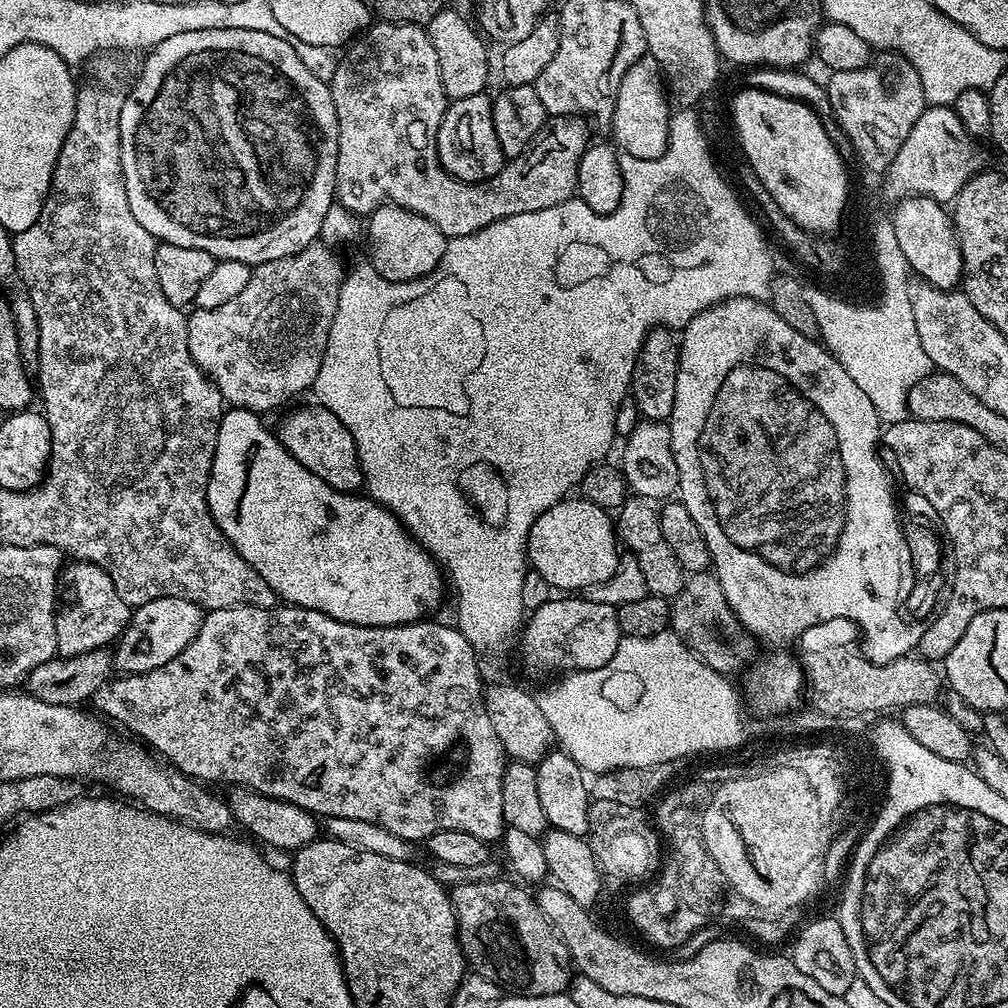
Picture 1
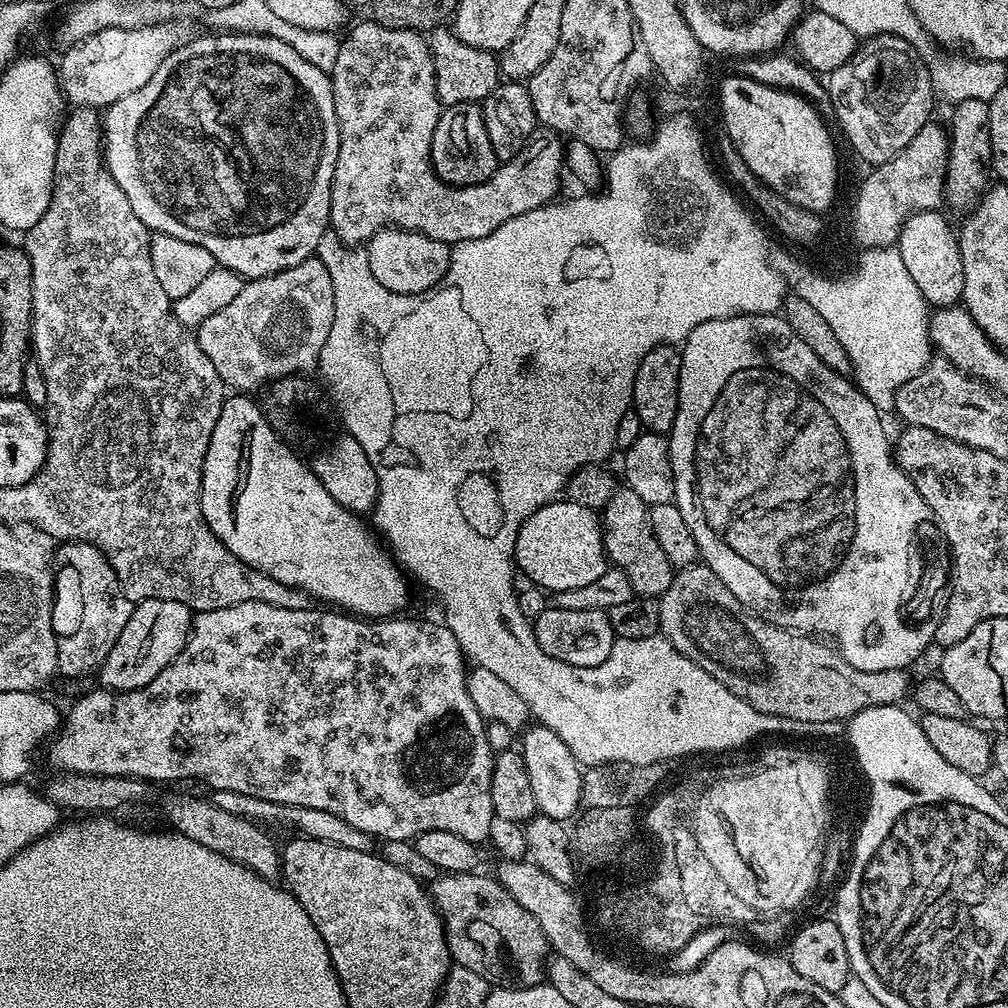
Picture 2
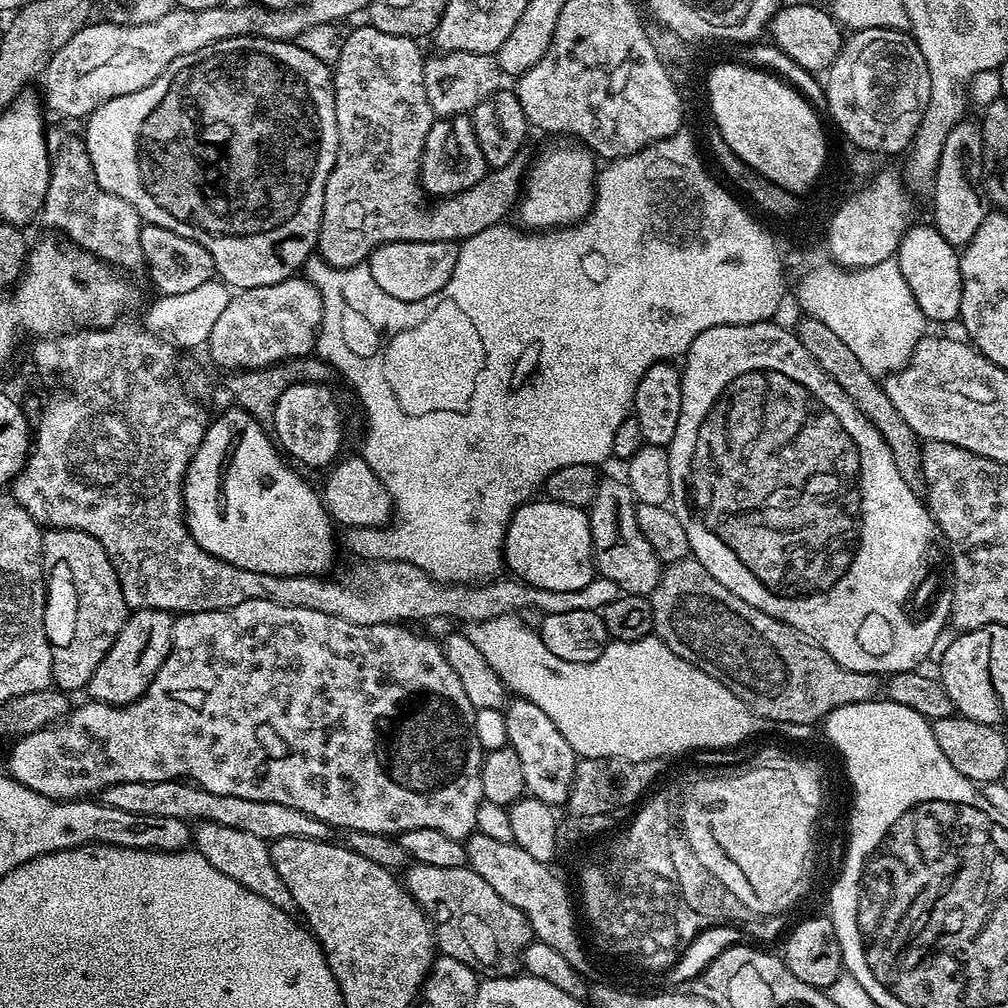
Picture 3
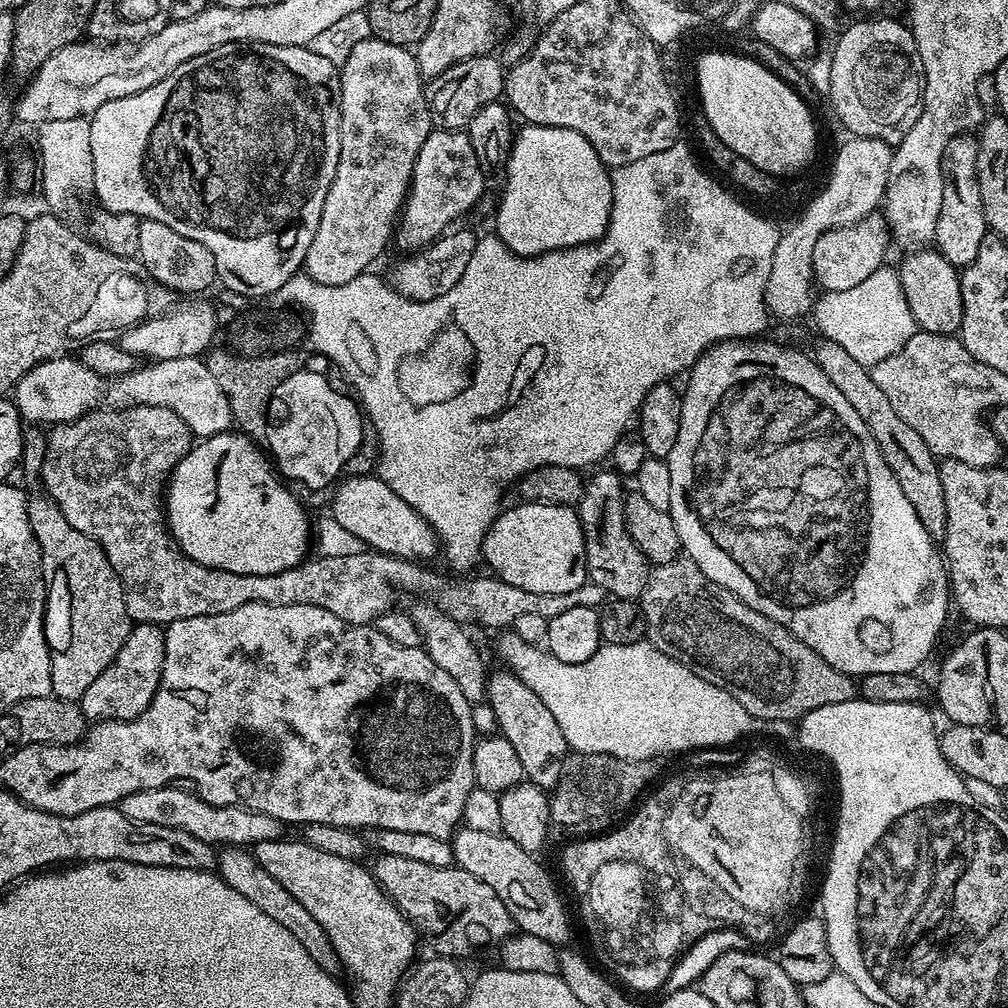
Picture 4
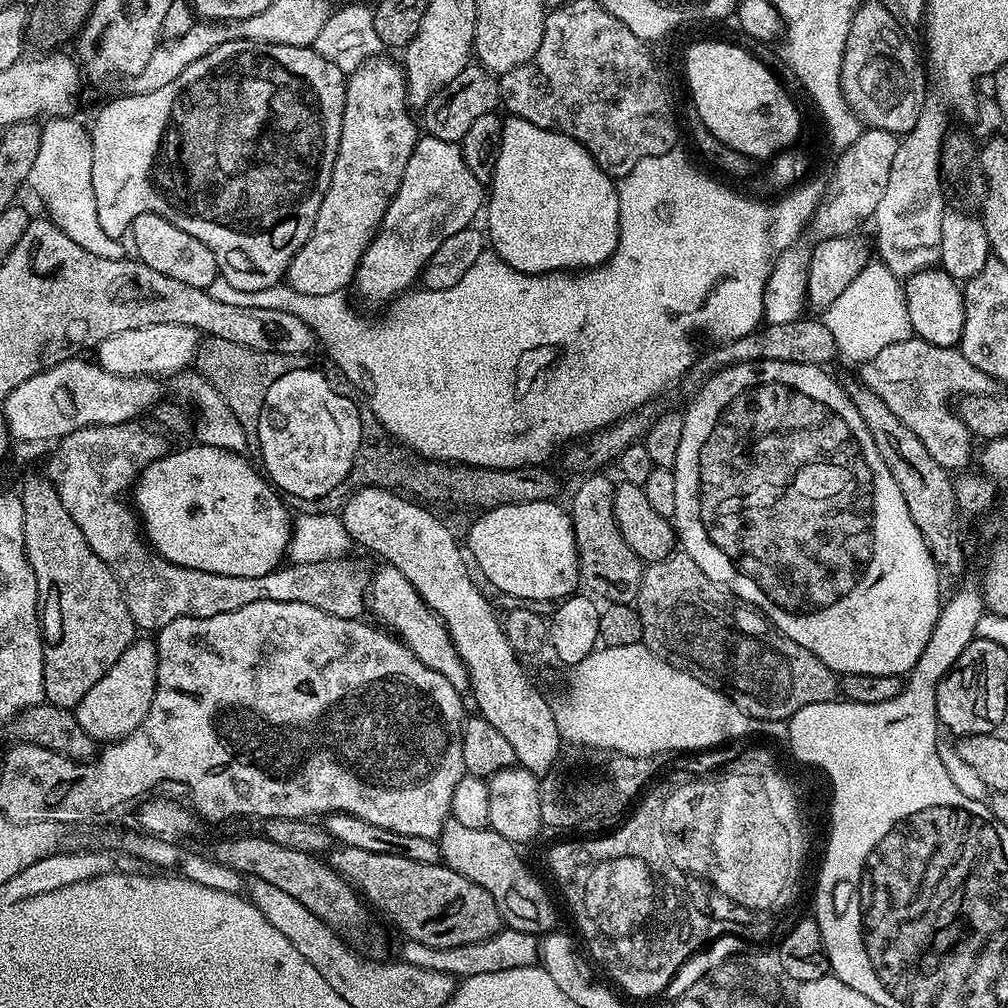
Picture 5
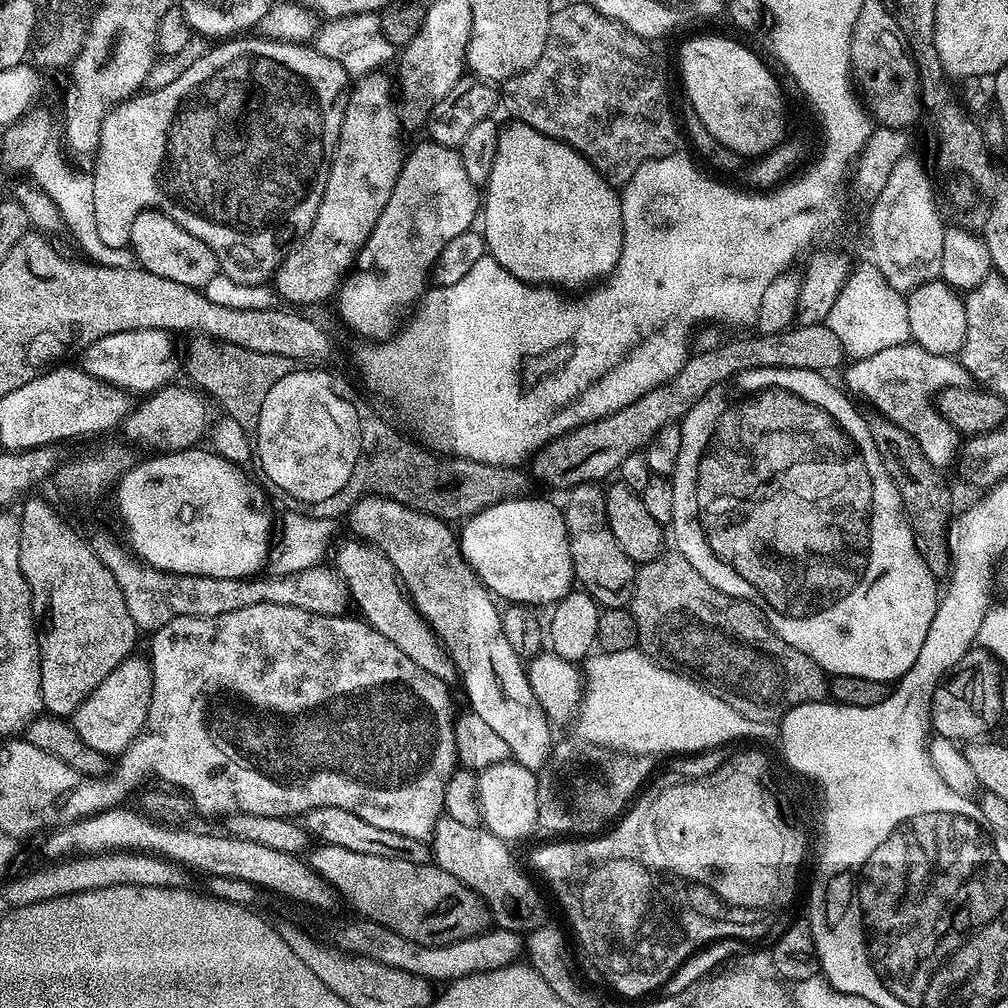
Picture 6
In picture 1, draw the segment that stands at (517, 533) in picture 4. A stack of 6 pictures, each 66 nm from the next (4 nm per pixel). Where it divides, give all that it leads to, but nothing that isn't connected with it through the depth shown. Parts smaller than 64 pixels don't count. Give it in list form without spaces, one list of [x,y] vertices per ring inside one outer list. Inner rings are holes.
[[[583,498],[559,500],[534,522],[528,535],[528,562],[531,571],[542,574],[546,582],[556,590],[587,590],[606,582],[622,567],[621,545],[618,543],[618,528],[610,517],[609,509],[600,508],[594,502]]]

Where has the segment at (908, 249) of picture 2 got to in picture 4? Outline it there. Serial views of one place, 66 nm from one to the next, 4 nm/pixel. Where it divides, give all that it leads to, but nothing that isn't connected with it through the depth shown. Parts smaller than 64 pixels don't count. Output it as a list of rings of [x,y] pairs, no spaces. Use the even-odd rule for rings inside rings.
[[[925,246],[907,253],[904,265],[899,265],[900,285],[906,294],[906,306],[914,314],[919,331],[943,336],[956,336],[962,326],[964,303],[960,272],[946,260],[941,252]]]

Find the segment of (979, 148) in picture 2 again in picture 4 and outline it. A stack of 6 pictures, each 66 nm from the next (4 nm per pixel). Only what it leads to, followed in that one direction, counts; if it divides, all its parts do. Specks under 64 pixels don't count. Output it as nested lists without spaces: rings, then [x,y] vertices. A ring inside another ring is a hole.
[[[965,134],[955,136],[946,146],[946,154],[942,154],[942,170],[944,171],[944,197],[942,198],[942,210],[938,210],[938,226],[934,241],[935,251],[941,252],[948,262],[962,270],[966,265],[972,264],[974,258],[978,258],[978,246],[982,246],[985,236],[989,235],[986,214],[982,210],[982,194],[978,190],[978,178],[976,167],[978,166],[978,142],[976,136]]]

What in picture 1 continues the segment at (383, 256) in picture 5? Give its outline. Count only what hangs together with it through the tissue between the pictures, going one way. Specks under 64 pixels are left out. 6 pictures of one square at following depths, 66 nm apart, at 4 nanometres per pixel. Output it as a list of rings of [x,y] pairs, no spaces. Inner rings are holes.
[[[484,92],[478,94],[470,94],[470,98],[462,98],[461,100],[454,100],[449,103],[448,109],[444,112],[444,115],[440,117],[440,129],[436,135],[436,153],[440,159],[440,165],[444,167],[454,178],[458,178],[462,182],[467,184],[479,184],[482,180],[489,180],[494,174],[498,174],[502,171],[506,163],[506,157],[502,146],[498,144],[498,134],[494,134],[494,118],[492,117],[492,100],[487,97]]]

